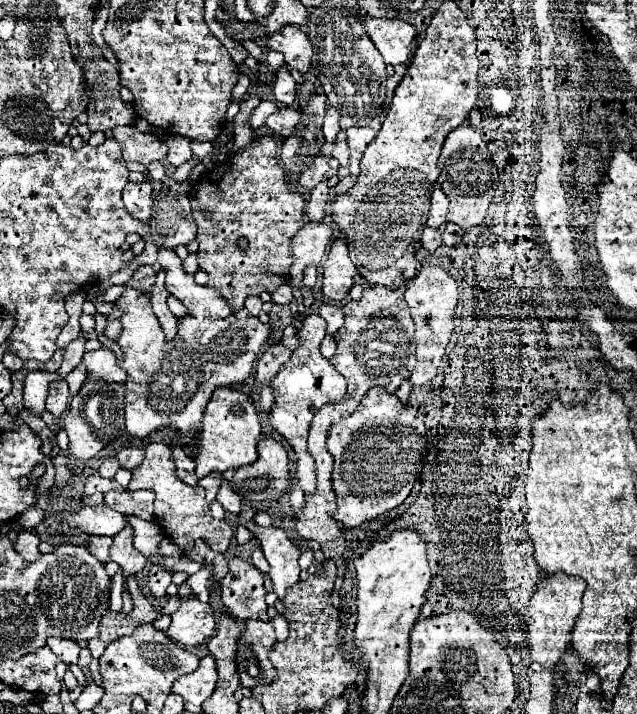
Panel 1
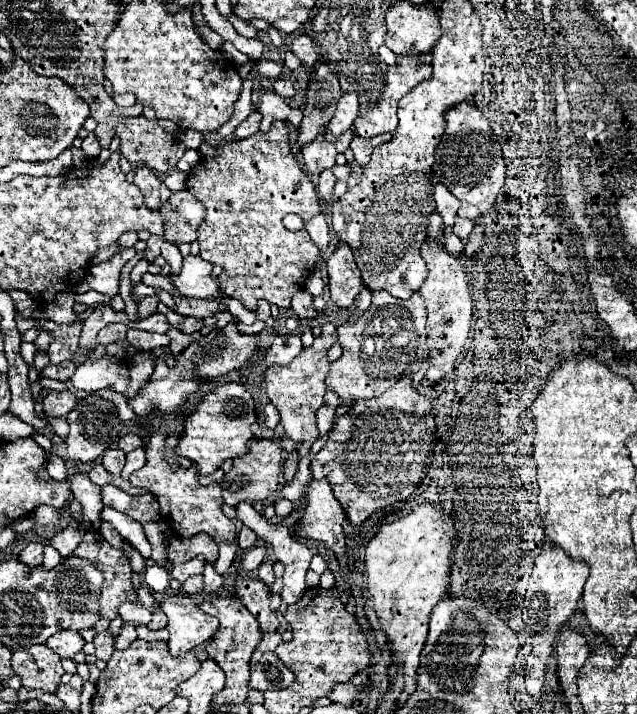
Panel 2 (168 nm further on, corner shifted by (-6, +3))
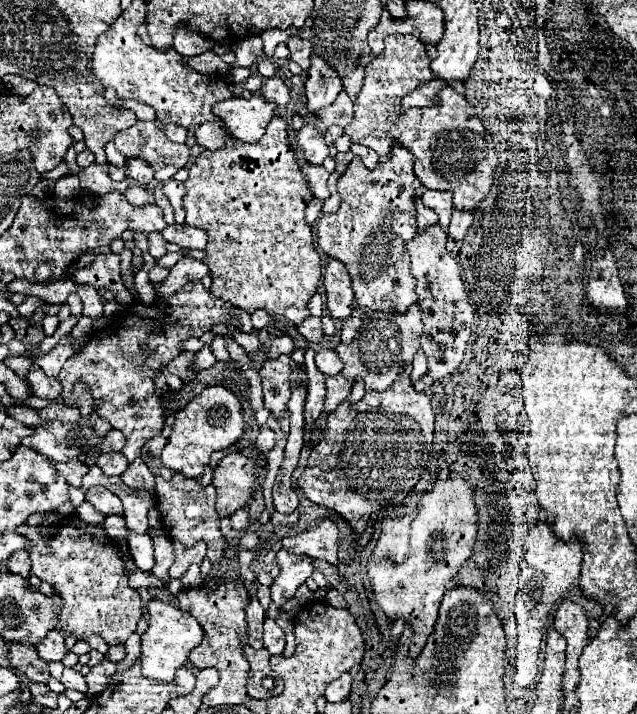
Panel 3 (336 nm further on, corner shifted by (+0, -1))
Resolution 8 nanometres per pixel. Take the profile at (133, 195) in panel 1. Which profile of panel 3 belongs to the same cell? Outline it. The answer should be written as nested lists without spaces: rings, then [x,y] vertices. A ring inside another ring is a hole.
[[[127,158],[127,176],[143,186],[149,186],[153,182],[153,168],[149,168],[149,164],[137,160],[137,158]]]

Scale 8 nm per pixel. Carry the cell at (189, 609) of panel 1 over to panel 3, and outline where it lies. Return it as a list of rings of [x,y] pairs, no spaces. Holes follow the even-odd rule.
[[[151,600],[147,604],[147,610],[149,610],[149,628],[145,630],[145,634],[141,634],[141,672],[151,680],[171,682],[175,678],[175,670],[187,662],[189,652],[197,644],[201,644],[203,630],[189,612],[183,612],[171,604]]]

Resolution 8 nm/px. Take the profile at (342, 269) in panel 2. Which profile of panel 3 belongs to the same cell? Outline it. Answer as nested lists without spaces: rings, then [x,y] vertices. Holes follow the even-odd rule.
[[[329,260],[323,286],[327,294],[327,310],[337,320],[347,320],[355,308],[355,296],[351,290],[351,278],[339,260]]]

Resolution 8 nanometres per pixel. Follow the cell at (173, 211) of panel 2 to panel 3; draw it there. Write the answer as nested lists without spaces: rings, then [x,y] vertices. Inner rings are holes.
[[[173,224],[167,226],[163,232],[163,238],[167,242],[175,242],[181,248],[189,250],[203,250],[207,246],[207,234],[201,228],[191,228],[187,224]]]

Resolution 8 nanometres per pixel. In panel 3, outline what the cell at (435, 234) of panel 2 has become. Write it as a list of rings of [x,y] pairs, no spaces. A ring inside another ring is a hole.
[[[417,188],[415,190],[415,212],[417,212],[417,228],[419,230],[425,230],[425,228],[429,228],[431,224],[437,222],[437,214],[433,210],[429,210],[421,202],[421,194],[423,194],[423,188]]]

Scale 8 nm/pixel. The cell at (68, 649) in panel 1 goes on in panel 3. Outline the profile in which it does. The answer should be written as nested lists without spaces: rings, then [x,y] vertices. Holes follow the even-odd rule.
[[[59,630],[49,632],[49,636],[45,636],[41,644],[37,644],[37,652],[39,652],[39,658],[45,662],[59,662],[67,654],[63,634]]]

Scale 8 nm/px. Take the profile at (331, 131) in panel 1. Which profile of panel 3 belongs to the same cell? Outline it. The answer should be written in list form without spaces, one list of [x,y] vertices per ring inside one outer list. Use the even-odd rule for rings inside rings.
[[[345,90],[337,96],[337,100],[335,100],[331,106],[321,108],[321,112],[317,112],[319,120],[321,120],[325,126],[337,124],[337,126],[341,126],[341,128],[345,128],[345,126],[351,122],[351,114],[353,114],[353,102],[349,100],[349,96],[347,96]]]

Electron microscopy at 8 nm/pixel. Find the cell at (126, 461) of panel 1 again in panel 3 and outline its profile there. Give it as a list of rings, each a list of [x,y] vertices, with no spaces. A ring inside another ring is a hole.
[[[109,430],[107,436],[103,436],[101,444],[99,444],[99,452],[121,452],[121,448],[125,446],[125,436],[119,430]]]

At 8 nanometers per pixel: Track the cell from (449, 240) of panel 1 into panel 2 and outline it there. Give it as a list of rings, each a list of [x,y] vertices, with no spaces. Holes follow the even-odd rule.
[[[455,218],[455,224],[453,224],[453,232],[461,238],[461,240],[467,240],[467,236],[471,234],[473,230],[473,222],[467,220],[467,218]]]

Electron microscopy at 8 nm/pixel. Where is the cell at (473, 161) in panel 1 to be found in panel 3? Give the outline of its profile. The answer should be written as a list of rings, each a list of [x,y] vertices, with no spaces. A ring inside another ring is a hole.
[[[395,34],[387,36],[385,40],[385,50],[371,60],[371,64],[365,68],[365,84],[359,92],[359,98],[355,100],[355,110],[353,110],[353,122],[345,128],[345,134],[363,146],[373,148],[377,154],[389,156],[391,148],[395,144],[401,144],[415,156],[415,174],[423,182],[425,188],[429,190],[451,190],[453,192],[453,202],[461,210],[475,210],[481,200],[489,194],[493,182],[495,182],[495,170],[499,166],[499,152],[493,146],[493,136],[483,128],[481,120],[477,118],[475,110],[471,106],[465,106],[461,94],[455,90],[449,90],[447,86],[437,94],[437,104],[431,108],[409,108],[401,110],[401,98],[419,88],[421,84],[433,80],[435,76],[431,74],[429,68],[429,58],[425,44],[417,40],[417,36],[410,34]]]

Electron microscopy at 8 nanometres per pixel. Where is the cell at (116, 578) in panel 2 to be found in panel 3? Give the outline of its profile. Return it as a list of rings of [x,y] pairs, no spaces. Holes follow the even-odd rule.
[[[69,516],[59,522],[51,534],[43,534],[27,524],[21,524],[17,534],[31,542],[31,550],[27,550],[31,558],[31,576],[49,582],[63,600],[59,612],[61,630],[77,640],[89,640],[89,636],[99,634],[109,646],[125,644],[141,618],[141,596],[127,584],[125,562],[107,536],[103,522],[91,526],[77,516]],[[79,558],[85,560],[79,562]]]

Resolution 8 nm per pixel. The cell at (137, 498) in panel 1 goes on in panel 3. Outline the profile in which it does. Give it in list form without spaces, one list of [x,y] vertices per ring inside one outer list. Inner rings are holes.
[[[93,486],[85,492],[85,500],[89,504],[95,506],[97,512],[101,512],[103,516],[109,516],[109,514],[123,514],[123,506],[121,506],[121,500],[109,492],[107,488],[103,486]]]

